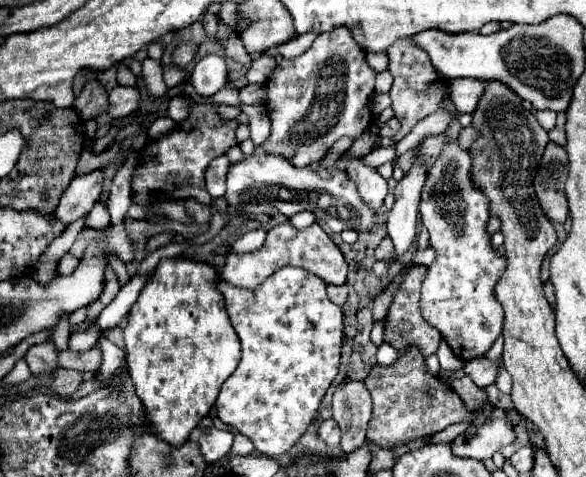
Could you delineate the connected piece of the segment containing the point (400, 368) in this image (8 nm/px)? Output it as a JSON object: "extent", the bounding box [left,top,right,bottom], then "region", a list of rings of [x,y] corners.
{"extent":[365,347,493,449],"region":[[[405,347],[393,365],[371,365],[365,385],[373,397],[373,415],[367,425],[367,441],[381,449],[395,449],[419,437],[427,437],[443,431],[445,427],[461,421],[487,423],[493,417],[493,405],[487,401],[481,409],[469,411],[463,399],[447,387],[439,377],[431,375],[425,367],[425,357],[417,347]]]}

